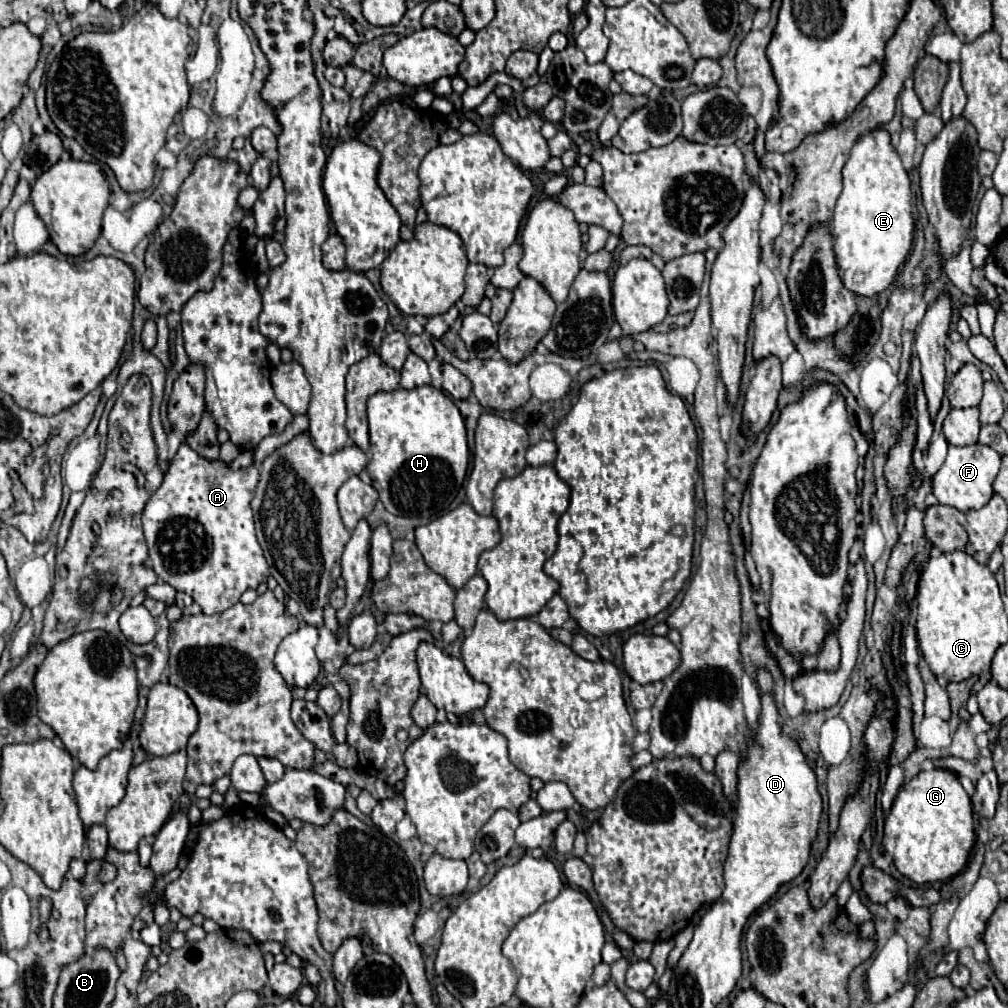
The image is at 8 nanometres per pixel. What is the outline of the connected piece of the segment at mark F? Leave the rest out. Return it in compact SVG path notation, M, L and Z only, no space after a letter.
M970 444L970 446L950 446L948 456L942 468L934 474L932 492L940 504L958 508L960 512L978 510L982 508L994 494L992 482L1000 470L1000 454L984 444Z

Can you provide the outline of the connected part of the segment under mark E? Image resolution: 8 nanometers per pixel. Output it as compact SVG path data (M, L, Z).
M872 130L870 134L862 136L852 152L850 158L842 170L842 194L834 208L832 218L832 238L834 238L834 254L836 254L836 266L840 280L844 286L854 292L856 296L872 298L880 292L884 292L896 278L898 266L906 260L910 246L912 246L912 230L914 230L914 218L912 218L912 194L910 194L910 178L900 162L900 156L890 144L890 134L886 130Z

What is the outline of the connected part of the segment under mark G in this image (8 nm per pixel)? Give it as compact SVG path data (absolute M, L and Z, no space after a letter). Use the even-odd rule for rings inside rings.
M932 768L918 772L900 788L892 810L886 816L882 846L894 858L900 874L916 884L932 884L960 874L974 842L976 834L970 796L952 772Z

